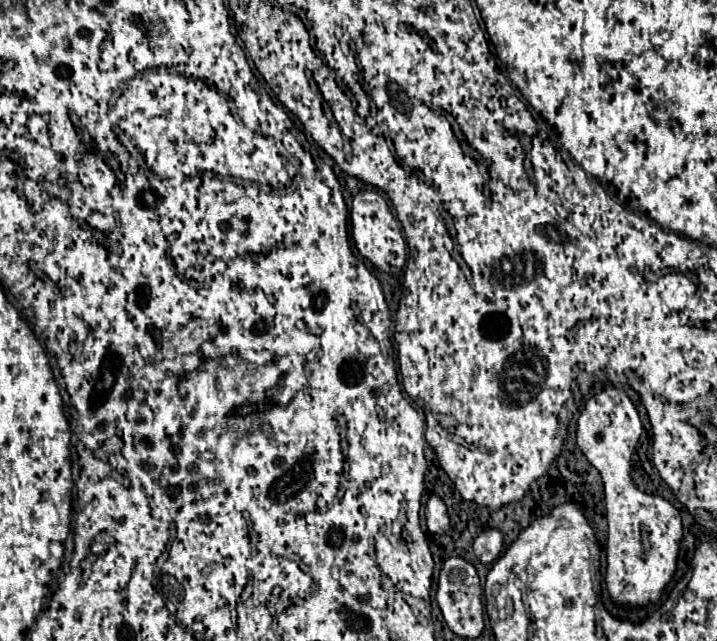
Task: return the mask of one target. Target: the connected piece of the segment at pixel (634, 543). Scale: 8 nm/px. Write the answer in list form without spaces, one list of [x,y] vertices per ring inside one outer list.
[[[611,384],[587,400],[585,408],[581,410],[581,416],[577,418],[577,430],[575,430],[579,450],[599,470],[605,484],[605,508],[607,508],[607,522],[609,522],[609,530],[607,530],[607,564],[609,566],[607,566],[605,584],[607,584],[611,600],[625,606],[643,606],[643,604],[651,604],[659,600],[663,588],[675,574],[679,542],[683,536],[681,516],[677,508],[659,496],[649,496],[637,490],[635,484],[631,482],[631,474],[629,474],[631,454],[639,442],[641,432],[643,432],[643,426],[641,426],[641,418],[635,404],[623,390]]]

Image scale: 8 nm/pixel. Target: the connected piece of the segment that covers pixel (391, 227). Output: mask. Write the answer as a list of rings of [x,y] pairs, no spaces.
[[[359,192],[353,198],[353,206],[351,206],[351,224],[353,224],[353,240],[357,250],[373,262],[373,266],[377,266],[383,272],[399,272],[407,260],[405,254],[405,240],[401,236],[401,228],[399,222],[393,218],[387,202],[383,200],[383,196],[379,192]]]

